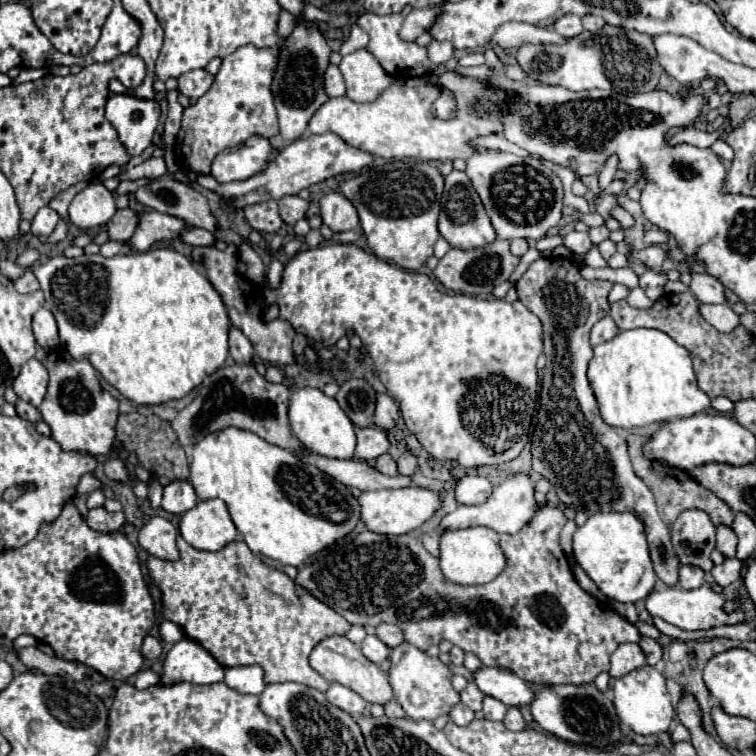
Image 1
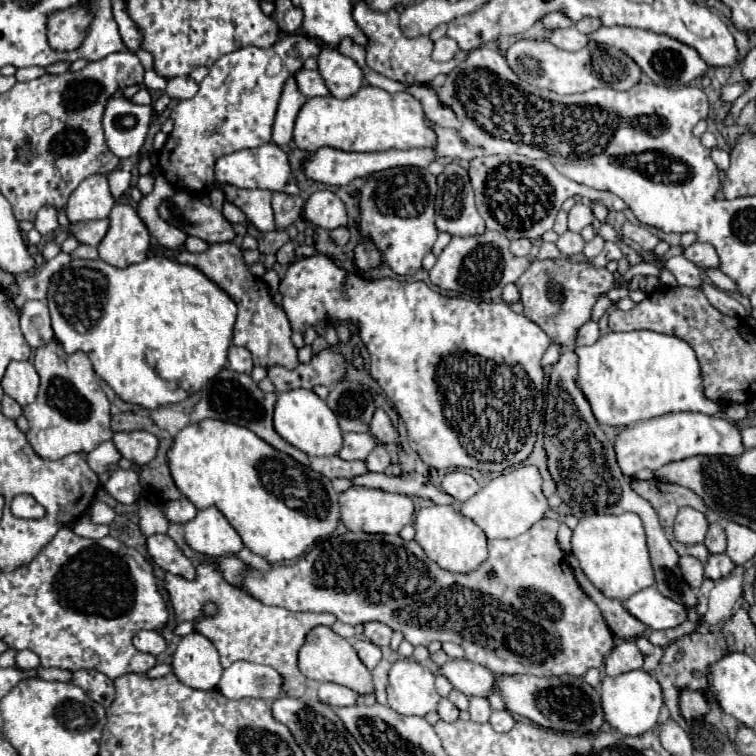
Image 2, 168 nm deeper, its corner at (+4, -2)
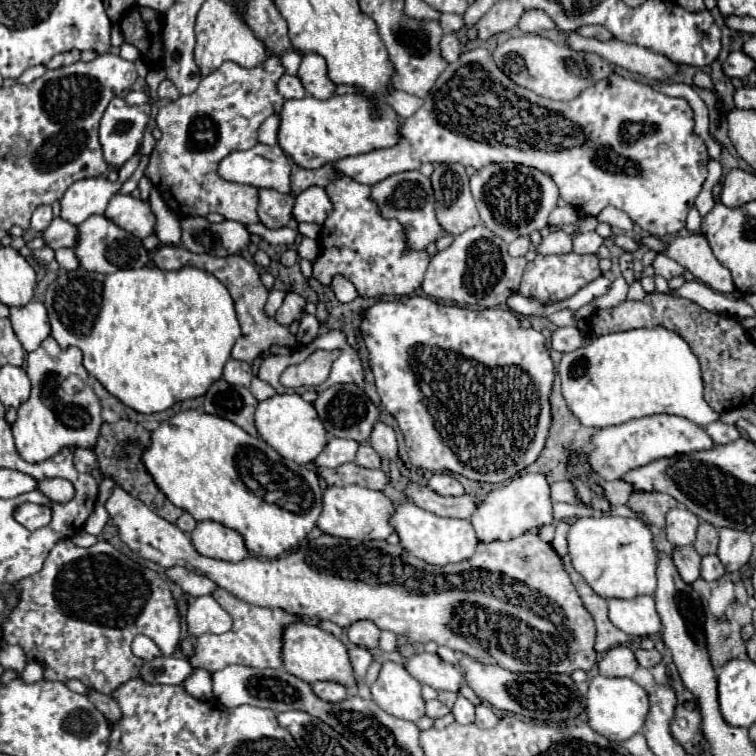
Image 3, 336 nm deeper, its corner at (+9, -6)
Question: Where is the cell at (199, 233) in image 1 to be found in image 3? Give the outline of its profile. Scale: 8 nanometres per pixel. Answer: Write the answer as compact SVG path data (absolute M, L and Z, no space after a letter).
M116 194L104 216L140 240L156 234L156 216L150 208L150 200Z

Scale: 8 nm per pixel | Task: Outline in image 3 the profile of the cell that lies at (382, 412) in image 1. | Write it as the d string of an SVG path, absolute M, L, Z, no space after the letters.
M376 422L372 428L372 436L370 436L370 444L372 448L388 460L394 460L398 456L398 444L396 444L396 434L394 430L384 424L384 422Z

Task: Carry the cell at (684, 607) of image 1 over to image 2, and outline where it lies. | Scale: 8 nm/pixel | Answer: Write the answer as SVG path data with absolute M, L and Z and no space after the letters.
M655 586L633 594L629 600L623 602L623 606L631 616L635 616L651 630L675 628L689 616L687 608L681 608L681 604L661 596Z

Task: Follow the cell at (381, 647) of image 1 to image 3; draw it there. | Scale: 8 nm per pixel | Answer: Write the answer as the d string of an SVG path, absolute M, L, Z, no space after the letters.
M350 646L350 660L352 660L352 668L358 680L362 680L366 676L368 666L372 664L372 654L368 648L360 648L360 646Z

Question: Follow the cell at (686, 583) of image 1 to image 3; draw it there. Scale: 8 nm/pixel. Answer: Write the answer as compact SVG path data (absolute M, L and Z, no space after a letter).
M692 546L684 548L674 548L672 560L686 584L692 584L700 578L700 556Z

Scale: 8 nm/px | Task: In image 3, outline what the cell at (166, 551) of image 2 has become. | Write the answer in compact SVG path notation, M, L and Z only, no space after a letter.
M172 566L166 570L166 576L176 582L186 594L190 596L204 596L204 594L212 594L212 590L216 588L216 584L212 580L208 580L206 576L200 576L196 572L190 572L182 566Z

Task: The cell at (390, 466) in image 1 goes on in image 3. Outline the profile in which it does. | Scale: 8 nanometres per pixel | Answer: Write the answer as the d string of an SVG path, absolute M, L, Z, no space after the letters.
M362 444L356 454L356 464L362 468L380 468L380 456L372 450L370 444Z

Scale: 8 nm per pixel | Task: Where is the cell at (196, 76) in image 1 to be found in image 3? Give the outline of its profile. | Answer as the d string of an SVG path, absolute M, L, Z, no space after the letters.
M162 80L160 82L160 86L158 86L158 96L162 98L162 100L176 100L176 98L180 98L180 90L172 84L172 80Z

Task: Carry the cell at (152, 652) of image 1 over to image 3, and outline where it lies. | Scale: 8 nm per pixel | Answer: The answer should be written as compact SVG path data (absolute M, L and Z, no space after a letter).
M136 636L134 642L132 642L132 652L138 656L138 658L144 658L144 660L152 660L152 658L158 658L160 656L160 648L156 646L154 640L150 640L148 636Z

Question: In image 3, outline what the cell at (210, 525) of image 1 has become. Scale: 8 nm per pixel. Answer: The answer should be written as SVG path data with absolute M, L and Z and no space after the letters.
M212 520L198 522L196 528L190 532L190 540L192 540L192 546L202 556L208 556L208 558L238 562L248 556L242 536Z

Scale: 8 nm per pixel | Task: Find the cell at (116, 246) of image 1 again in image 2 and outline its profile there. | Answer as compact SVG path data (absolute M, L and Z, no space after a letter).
M79 244L79 246L71 252L71 258L95 260L95 258L97 258L97 248L95 248L95 246L87 246L87 244Z

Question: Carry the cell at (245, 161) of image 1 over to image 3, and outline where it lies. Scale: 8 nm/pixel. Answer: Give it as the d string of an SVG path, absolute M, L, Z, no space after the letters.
M256 144L250 150L232 152L220 162L218 174L228 182L290 194L290 162L280 146Z

